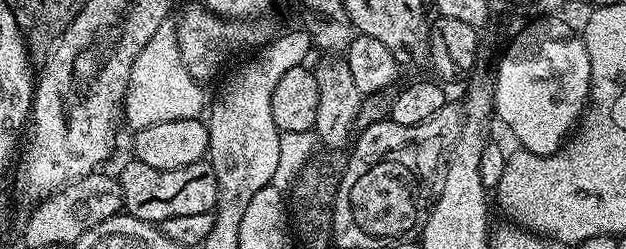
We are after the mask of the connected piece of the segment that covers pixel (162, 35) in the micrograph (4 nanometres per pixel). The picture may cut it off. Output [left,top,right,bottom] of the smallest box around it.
[124,18,204,130]

